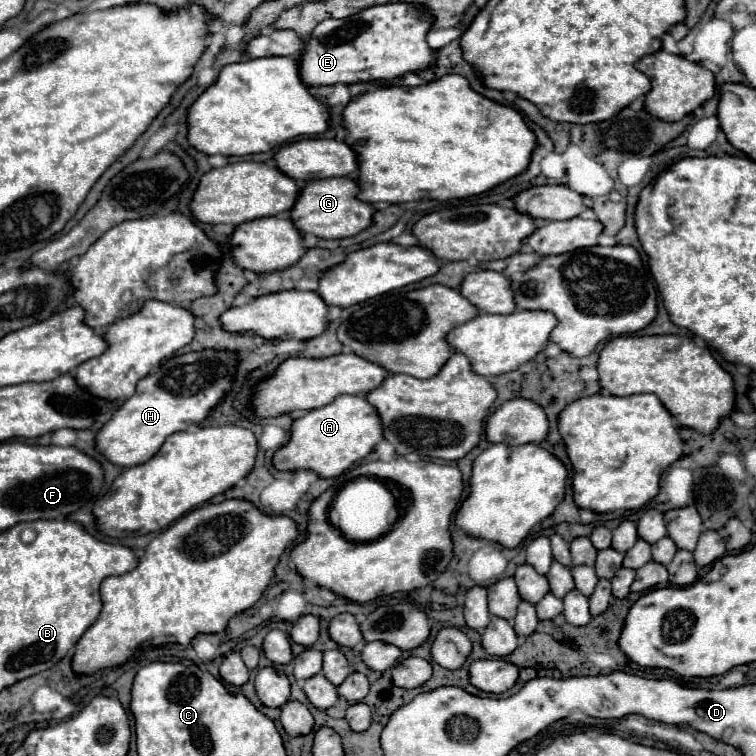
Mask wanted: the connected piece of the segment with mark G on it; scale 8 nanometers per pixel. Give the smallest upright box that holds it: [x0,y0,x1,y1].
[290,177,374,239]

